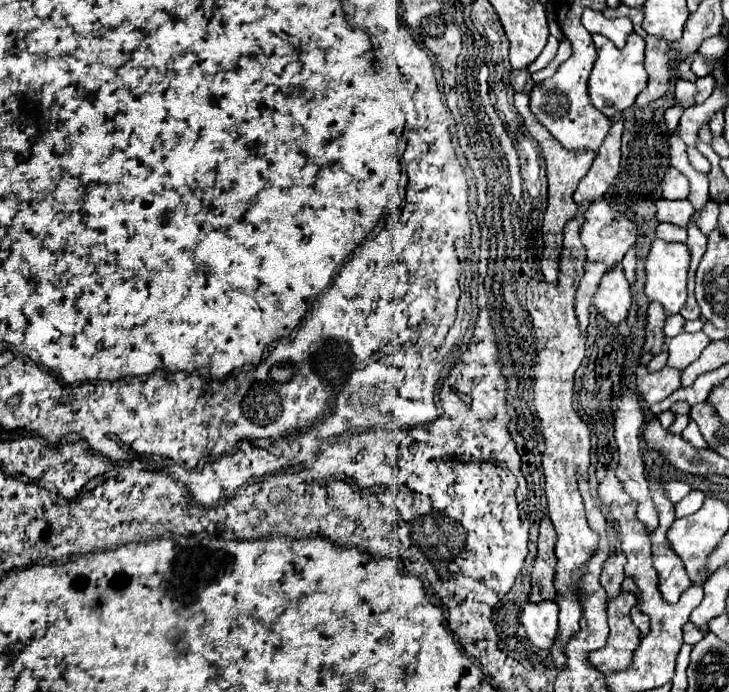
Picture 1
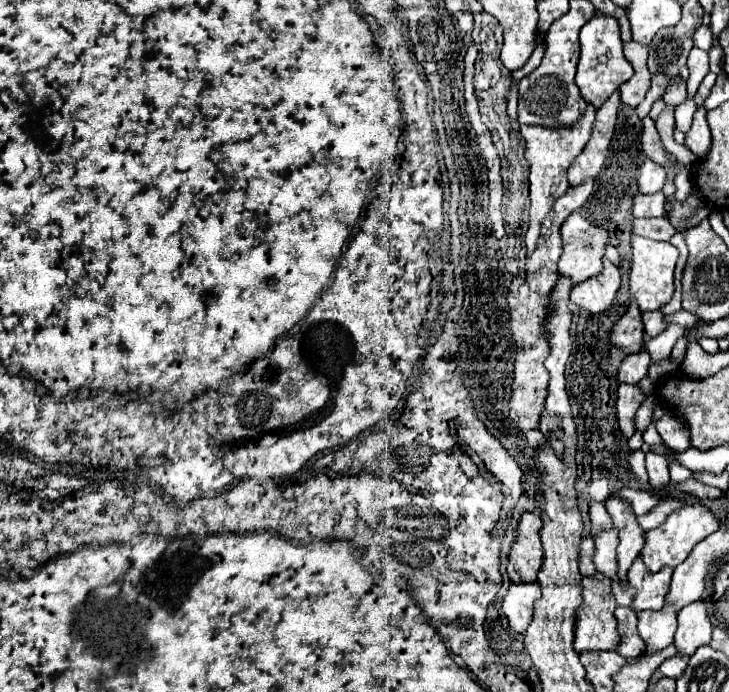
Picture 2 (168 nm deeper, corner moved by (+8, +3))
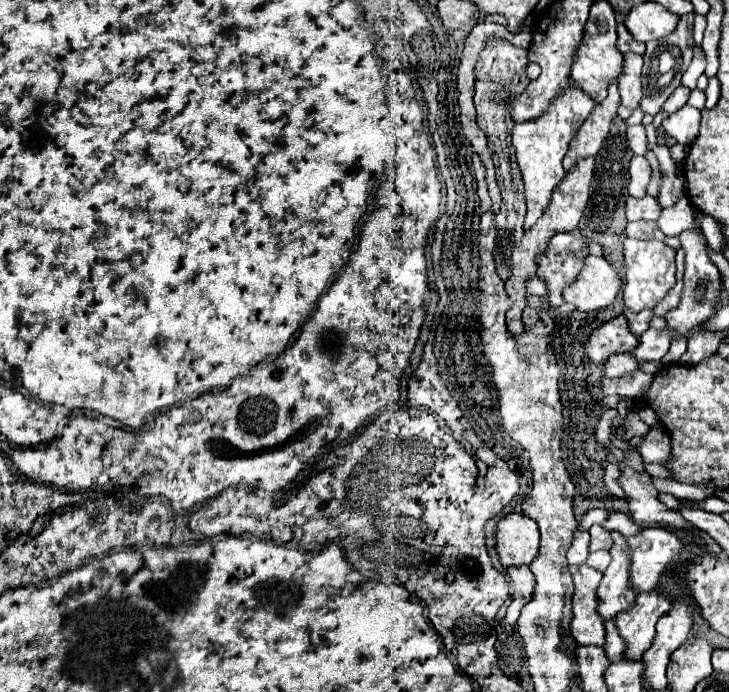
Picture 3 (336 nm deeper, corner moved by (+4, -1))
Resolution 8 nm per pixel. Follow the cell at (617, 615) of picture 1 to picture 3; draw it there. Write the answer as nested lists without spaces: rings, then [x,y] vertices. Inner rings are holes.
[[[580,564],[570,566],[574,578],[574,596],[572,596],[572,620],[570,634],[580,646],[602,646],[604,644],[604,622],[596,616],[596,588],[602,580],[602,572]]]

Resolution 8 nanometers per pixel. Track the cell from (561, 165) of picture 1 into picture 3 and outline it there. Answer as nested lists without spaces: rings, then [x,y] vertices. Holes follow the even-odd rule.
[[[570,84],[564,88],[562,94],[558,94],[552,100],[550,110],[546,110],[542,116],[538,116],[534,120],[520,122],[514,126],[512,146],[516,152],[516,162],[522,172],[524,198],[526,198],[526,206],[528,206],[524,230],[528,230],[542,216],[544,208],[548,206],[548,196],[550,196],[552,188],[556,188],[556,184],[560,184],[560,180],[564,178],[562,158],[564,158],[564,152],[568,150],[568,142],[576,134],[576,128],[580,128],[582,120],[588,118],[588,114],[592,112],[594,106],[596,106],[596,102],[592,98],[588,98],[580,88]]]

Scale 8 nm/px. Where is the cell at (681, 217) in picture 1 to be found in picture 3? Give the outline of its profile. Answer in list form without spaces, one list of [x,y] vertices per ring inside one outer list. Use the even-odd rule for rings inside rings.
[[[628,196],[626,200],[626,218],[628,220],[658,220],[660,216],[660,206],[656,198],[644,196],[644,198],[632,198]]]

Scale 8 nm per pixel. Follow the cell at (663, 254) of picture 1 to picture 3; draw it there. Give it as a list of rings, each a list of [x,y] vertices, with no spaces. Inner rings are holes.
[[[624,240],[624,266],[626,266],[626,278],[624,278],[624,288],[622,288],[622,298],[626,308],[640,312],[644,308],[654,308],[666,294],[668,290],[676,284],[676,264],[674,264],[676,252],[668,248],[660,240]]]

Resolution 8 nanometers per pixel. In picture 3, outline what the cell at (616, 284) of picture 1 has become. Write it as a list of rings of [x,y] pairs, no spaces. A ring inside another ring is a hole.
[[[586,256],[576,280],[564,290],[564,300],[582,312],[592,312],[610,306],[620,286],[622,280],[604,258]]]

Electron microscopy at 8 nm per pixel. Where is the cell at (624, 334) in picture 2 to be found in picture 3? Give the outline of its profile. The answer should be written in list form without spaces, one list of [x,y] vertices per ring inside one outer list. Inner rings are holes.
[[[616,316],[614,320],[604,322],[588,336],[584,350],[596,366],[602,366],[608,356],[618,352],[630,352],[636,344],[638,344],[638,338],[630,332],[626,318]]]

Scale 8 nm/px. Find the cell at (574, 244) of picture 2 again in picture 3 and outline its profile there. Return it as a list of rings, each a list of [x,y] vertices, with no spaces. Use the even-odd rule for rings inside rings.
[[[572,232],[552,236],[544,250],[544,258],[536,256],[536,274],[548,286],[548,304],[552,308],[562,304],[562,290],[572,284],[576,272],[580,272],[584,256],[588,256],[586,242]]]

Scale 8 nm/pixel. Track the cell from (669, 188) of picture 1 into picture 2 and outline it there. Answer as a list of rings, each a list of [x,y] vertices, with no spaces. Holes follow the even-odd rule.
[[[644,160],[642,168],[640,168],[638,184],[640,184],[642,194],[660,192],[664,188],[664,184],[666,184],[666,170],[660,164],[652,162],[652,160]]]

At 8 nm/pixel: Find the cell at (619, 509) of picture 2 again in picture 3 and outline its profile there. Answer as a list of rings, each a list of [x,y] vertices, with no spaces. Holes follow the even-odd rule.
[[[612,532],[612,538],[612,562],[598,586],[598,614],[602,620],[616,618],[620,612],[630,610],[636,598],[636,592],[628,586],[628,546],[624,546],[624,536]]]

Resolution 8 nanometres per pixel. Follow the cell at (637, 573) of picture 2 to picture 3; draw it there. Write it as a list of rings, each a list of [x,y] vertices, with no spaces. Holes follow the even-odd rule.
[[[652,590],[638,594],[632,612],[624,612],[620,618],[616,618],[618,632],[626,642],[626,650],[624,650],[626,660],[638,662],[642,658],[644,650],[652,646],[656,622],[664,614],[668,614],[670,608],[672,608],[670,598],[658,590]]]

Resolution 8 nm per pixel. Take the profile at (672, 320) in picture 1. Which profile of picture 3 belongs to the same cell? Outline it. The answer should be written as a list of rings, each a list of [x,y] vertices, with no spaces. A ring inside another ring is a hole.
[[[624,310],[624,316],[626,316],[628,324],[630,324],[630,330],[632,330],[636,336],[644,334],[644,332],[650,328],[648,322],[650,322],[652,314],[654,314],[652,310],[644,310],[644,312],[638,312],[638,314],[634,314],[634,312],[630,312],[630,310]]]

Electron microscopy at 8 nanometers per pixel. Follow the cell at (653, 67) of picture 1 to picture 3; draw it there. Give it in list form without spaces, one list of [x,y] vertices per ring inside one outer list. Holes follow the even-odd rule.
[[[624,54],[624,68],[622,68],[622,74],[618,76],[622,104],[616,112],[622,120],[626,120],[634,112],[634,108],[638,108],[638,104],[642,100],[640,72],[642,72],[642,56]]]

